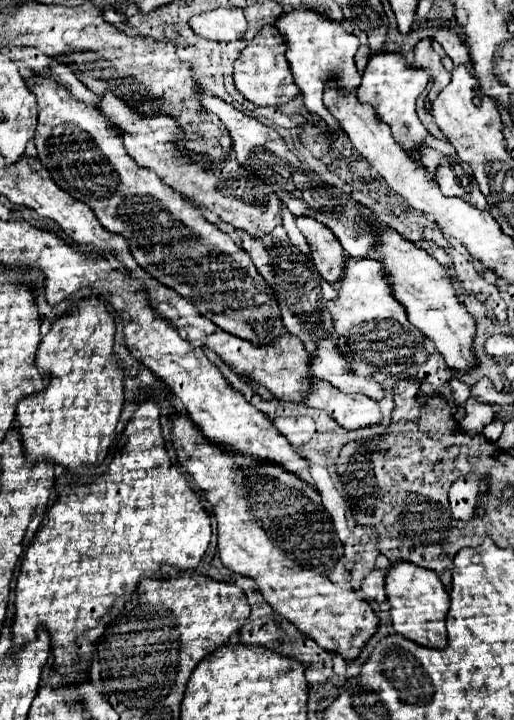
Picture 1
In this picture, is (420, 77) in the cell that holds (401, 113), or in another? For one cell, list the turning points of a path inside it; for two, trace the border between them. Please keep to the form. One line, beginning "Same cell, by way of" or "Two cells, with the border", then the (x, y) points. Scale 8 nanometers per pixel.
Same cell, by way of (404, 94)

